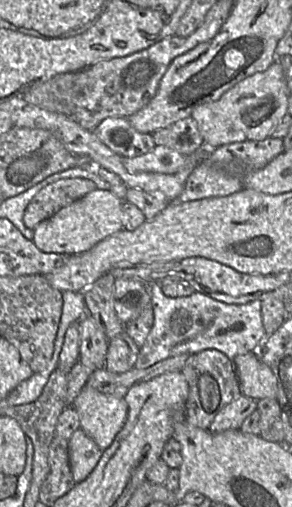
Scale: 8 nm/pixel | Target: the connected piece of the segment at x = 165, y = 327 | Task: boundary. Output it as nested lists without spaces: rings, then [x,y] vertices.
[[[146,283],[149,283],[154,323],[136,359],[134,367],[138,369],[150,367],[169,357],[193,355],[205,349],[216,349],[233,360],[238,354],[256,350],[267,338],[260,299],[246,304],[227,304],[201,292],[194,292],[190,296],[168,297],[162,292],[161,284]]]

